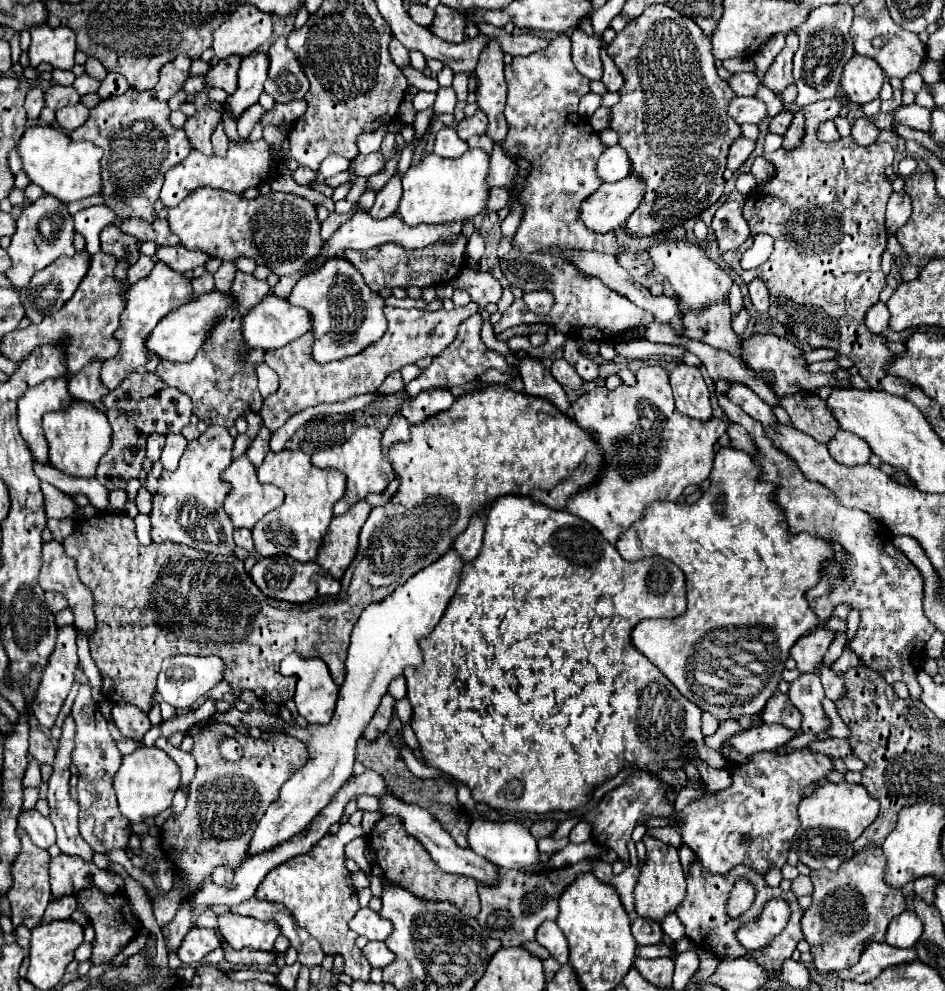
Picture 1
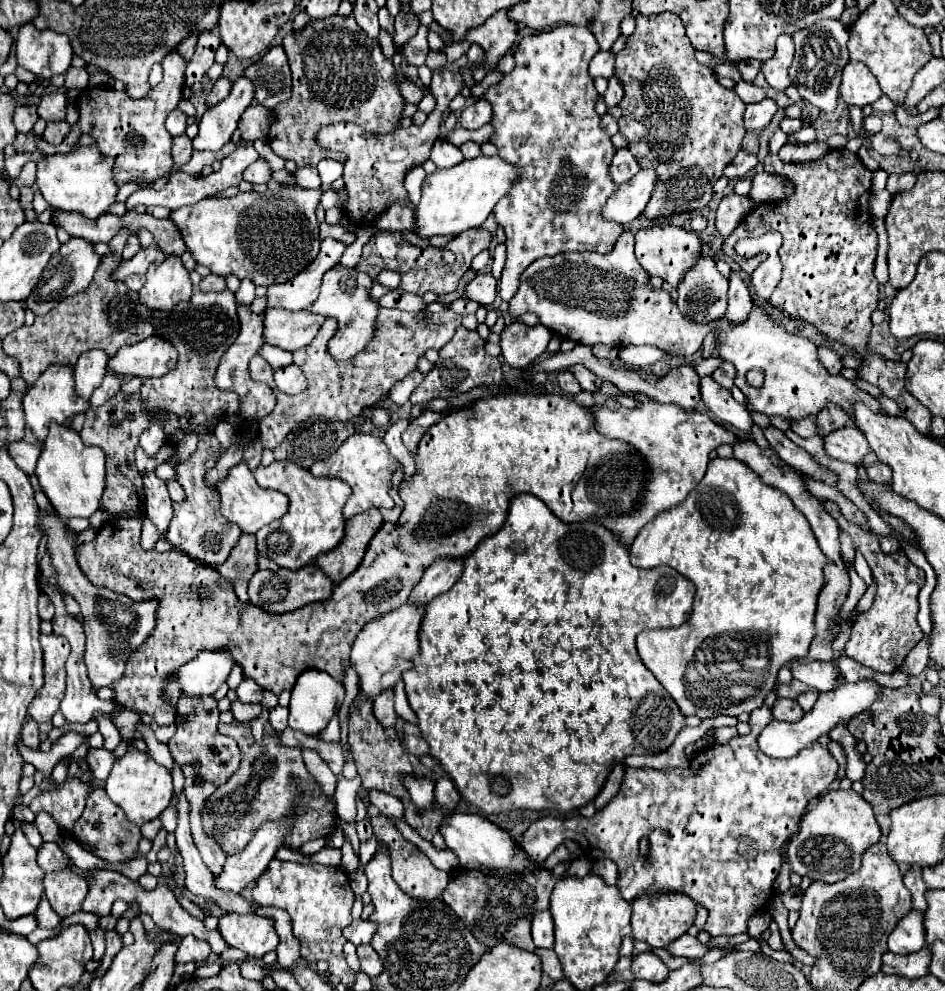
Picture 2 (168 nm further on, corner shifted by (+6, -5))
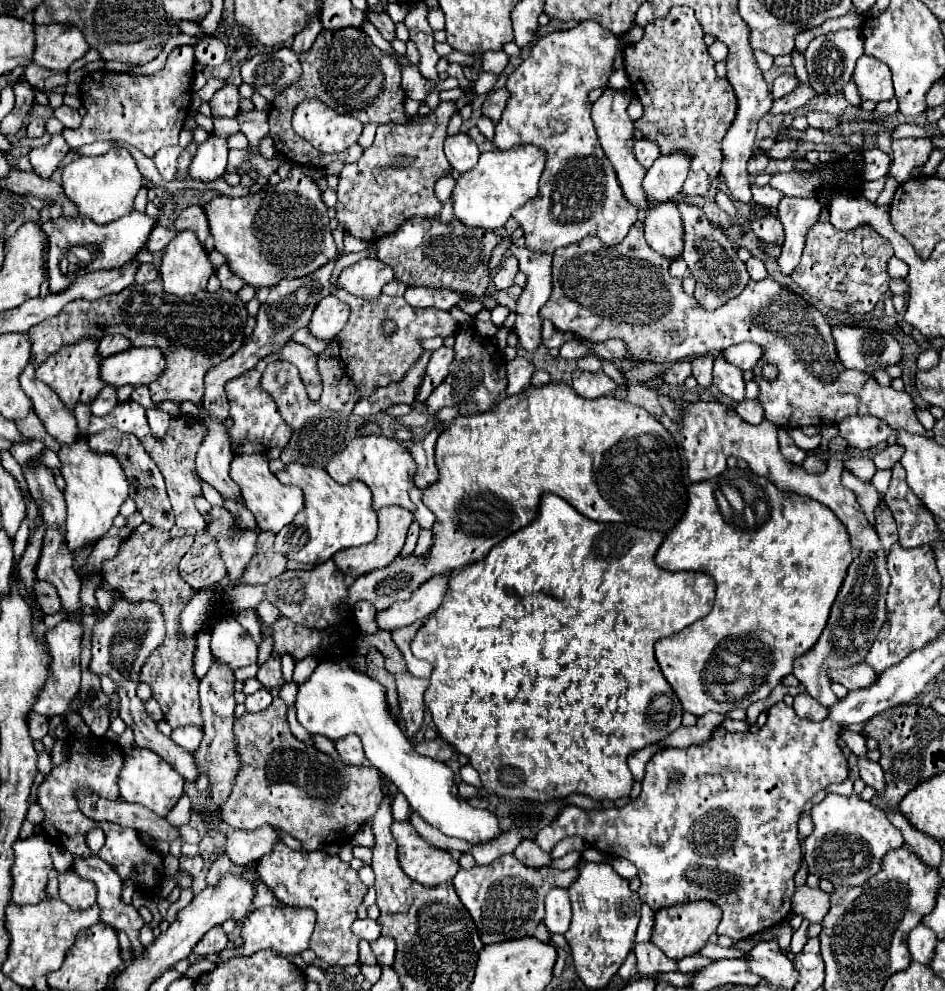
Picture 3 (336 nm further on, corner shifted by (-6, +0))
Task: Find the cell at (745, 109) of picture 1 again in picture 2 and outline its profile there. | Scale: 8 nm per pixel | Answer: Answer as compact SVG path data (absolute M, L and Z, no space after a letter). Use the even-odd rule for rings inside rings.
M764 99L760 103L752 103L752 105L746 105L746 111L744 111L744 127L748 131L756 131L756 129L764 129L772 115L778 111L776 103L772 99Z

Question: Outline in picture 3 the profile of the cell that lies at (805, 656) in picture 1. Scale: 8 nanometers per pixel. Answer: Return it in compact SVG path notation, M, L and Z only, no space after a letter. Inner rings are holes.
M856 664L852 668L846 670L832 670L830 678L842 686L846 686L848 690L860 690L860 688L868 688L876 682L876 672L874 668L868 668L868 664Z

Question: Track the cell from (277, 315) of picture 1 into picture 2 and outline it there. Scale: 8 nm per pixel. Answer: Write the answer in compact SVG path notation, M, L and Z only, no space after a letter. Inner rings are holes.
M266 309L264 311L264 341L284 351L296 351L306 347L318 333L324 317L310 311L286 311Z

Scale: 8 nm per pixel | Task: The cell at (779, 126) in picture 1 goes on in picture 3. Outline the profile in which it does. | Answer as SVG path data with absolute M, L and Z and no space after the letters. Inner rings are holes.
M810 112L810 114L806 114L806 118L808 118L808 124L818 130L832 130L840 124L838 116L830 116L826 112Z

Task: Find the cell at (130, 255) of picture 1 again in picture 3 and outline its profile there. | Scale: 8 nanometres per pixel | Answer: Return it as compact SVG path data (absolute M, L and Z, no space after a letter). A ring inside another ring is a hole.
M156 226L148 238L148 244L146 248L150 252L156 252L156 250L164 250L168 246L168 242L176 236L174 230L168 230L168 228L162 228L162 226Z

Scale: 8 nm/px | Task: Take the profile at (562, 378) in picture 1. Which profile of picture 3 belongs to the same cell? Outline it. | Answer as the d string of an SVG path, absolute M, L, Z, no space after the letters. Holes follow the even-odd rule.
M576 370L572 376L572 388L576 390L578 396L594 400L600 396L612 394L616 390L616 382L612 378L608 378L602 370L598 370L598 372Z

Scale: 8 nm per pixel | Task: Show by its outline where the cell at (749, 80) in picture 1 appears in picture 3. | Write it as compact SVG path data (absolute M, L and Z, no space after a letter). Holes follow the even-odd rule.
M782 74L782 76L778 76L778 78L774 80L772 96L778 100L778 98L782 98L782 96L790 94L798 84L800 84L800 82L798 82L798 78L796 78L794 74Z

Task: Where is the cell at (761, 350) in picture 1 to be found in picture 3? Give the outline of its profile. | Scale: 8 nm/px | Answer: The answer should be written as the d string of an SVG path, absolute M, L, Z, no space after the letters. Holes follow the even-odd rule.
M640 220L630 228L626 240L622 240L618 246L606 246L600 240L596 240L596 236L586 236L586 240L558 248L554 252L554 264L552 264L554 290L550 300L540 310L540 316L544 320L550 320L560 332L572 332L574 336L588 340L592 344L610 338L620 338L628 348L628 356L624 364L618 362L618 368L624 372L644 362L672 364L686 358L720 354L720 350L726 350L732 344L740 344L748 340L764 346L762 360L778 368L776 380L764 380L762 368L754 370L756 382L760 386L758 400L764 406L766 420L770 420L772 424L784 428L800 428L808 424L830 426L830 424L840 424L842 418L852 414L872 414L884 420L894 430L926 434L924 426L916 418L916 404L906 392L898 392L892 386L884 388L868 372L848 370L840 364L834 350L830 324L824 320L824 316L814 304L810 304L790 288L778 284L770 276L760 282L750 280L746 288L740 292L740 296L728 300L726 304L722 304L722 308L704 310L700 308L694 296L688 296L682 290L682 280L670 274L670 264L672 260L660 256L658 252L652 252L652 248L646 244L644 224Z

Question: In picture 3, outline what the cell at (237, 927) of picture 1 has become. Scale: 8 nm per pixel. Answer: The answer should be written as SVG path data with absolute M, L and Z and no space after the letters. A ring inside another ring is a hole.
M264 906L260 910L254 910L248 914L248 918L242 924L242 938L244 944L238 949L224 949L219 953L220 958L226 961L238 956L252 956L260 950L272 950L282 956L296 956L308 948L310 934L314 930L316 916L310 908L300 908L300 906Z

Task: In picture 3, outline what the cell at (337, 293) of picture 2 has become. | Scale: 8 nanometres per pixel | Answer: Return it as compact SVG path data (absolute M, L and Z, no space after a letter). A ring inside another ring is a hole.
M364 258L344 268L336 286L342 286L354 296L372 300L380 296L382 286L392 280L394 280L394 272L392 268L388 268L388 264L380 262L378 258Z

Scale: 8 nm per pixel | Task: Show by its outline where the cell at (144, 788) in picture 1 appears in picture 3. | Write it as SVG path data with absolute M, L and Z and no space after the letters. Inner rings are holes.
M130 750L126 754L124 766L118 776L118 786L120 786L120 796L126 802L142 804L162 818L174 808L178 798L184 794L184 778L152 750Z

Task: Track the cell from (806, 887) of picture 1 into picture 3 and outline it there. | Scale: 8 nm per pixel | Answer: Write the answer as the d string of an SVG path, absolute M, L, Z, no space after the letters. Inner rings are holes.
M798 886L792 896L792 910L796 914L804 914L810 922L820 922L828 914L830 896L818 888Z

